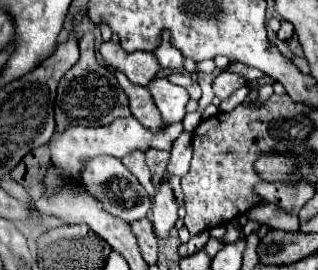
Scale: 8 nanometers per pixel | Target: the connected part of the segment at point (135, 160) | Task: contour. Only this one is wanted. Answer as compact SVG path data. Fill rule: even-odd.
M133 151L131 155L123 157L121 161L123 161L123 165L137 177L137 181L145 187L145 191L147 191L149 197L153 199L153 197L155 197L155 187L153 187L153 183L151 183L151 173L147 171L147 165L145 165L145 153Z

